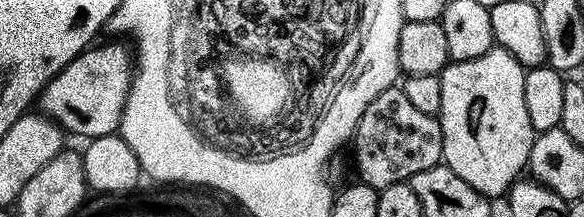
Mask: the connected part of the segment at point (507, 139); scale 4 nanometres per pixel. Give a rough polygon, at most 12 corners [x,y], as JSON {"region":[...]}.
{"region":[[522,65],[440,75],[442,162],[491,200],[530,164]]}

